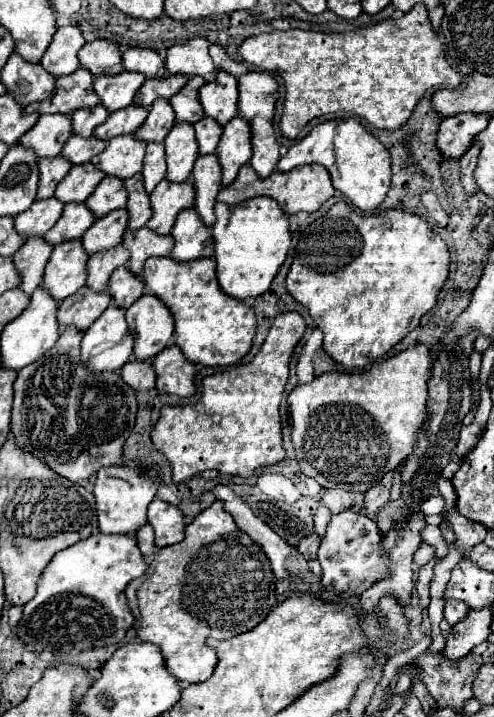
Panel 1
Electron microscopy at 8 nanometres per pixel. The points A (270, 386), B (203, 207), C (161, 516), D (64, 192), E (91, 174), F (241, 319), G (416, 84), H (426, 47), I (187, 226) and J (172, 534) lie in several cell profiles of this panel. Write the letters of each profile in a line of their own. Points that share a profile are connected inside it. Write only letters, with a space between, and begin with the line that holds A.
A
B
C J
D E
F
G H
I

